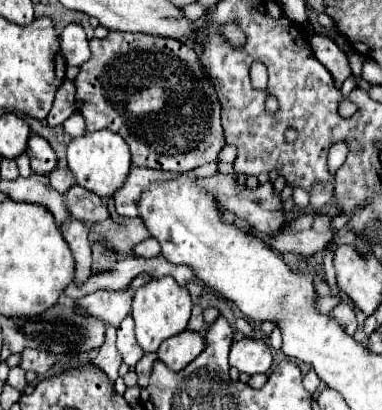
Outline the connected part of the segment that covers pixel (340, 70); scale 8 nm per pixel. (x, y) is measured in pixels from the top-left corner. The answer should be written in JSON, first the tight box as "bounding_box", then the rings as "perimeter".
{"bounding_box":[310,34,352,86],"perimeter":[[[314,34],[310,38],[310,44],[312,44],[312,54],[326,66],[326,70],[332,74],[334,82],[338,86],[342,86],[344,80],[352,76],[352,70],[350,70],[346,54],[336,46],[334,40],[324,38],[324,36],[316,36]]]}

